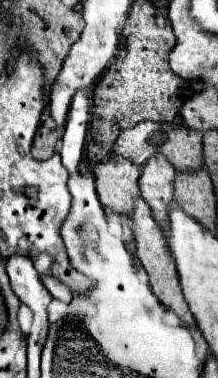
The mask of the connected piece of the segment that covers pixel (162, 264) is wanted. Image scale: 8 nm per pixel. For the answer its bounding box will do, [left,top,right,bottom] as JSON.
[132,195,194,327]

